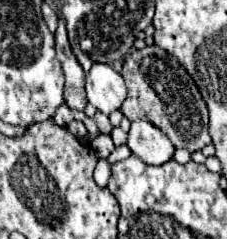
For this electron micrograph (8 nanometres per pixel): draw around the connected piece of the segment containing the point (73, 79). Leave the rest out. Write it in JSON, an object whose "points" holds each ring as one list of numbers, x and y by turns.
{"points":[[59,20,59,28,55,32,55,44,57,44,57,58,63,66,65,74,65,104,71,110,85,110,87,98,85,98,85,70,81,68,79,60,71,52,69,40,67,40,67,30,65,30,65,20]]}

